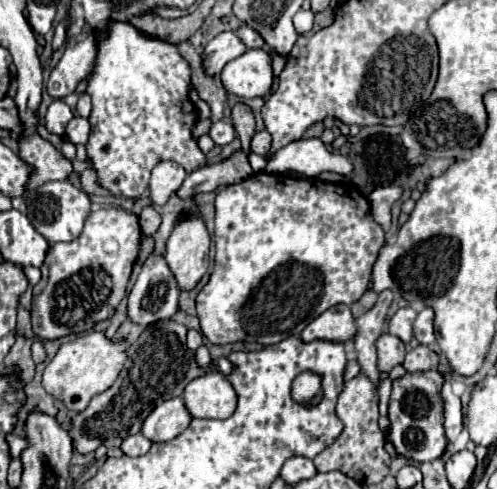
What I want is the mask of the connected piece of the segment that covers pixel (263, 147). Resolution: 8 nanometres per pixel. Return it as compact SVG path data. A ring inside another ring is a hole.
M256 132L252 138L252 152L260 154L260 156L268 156L270 154L270 134L264 132Z

